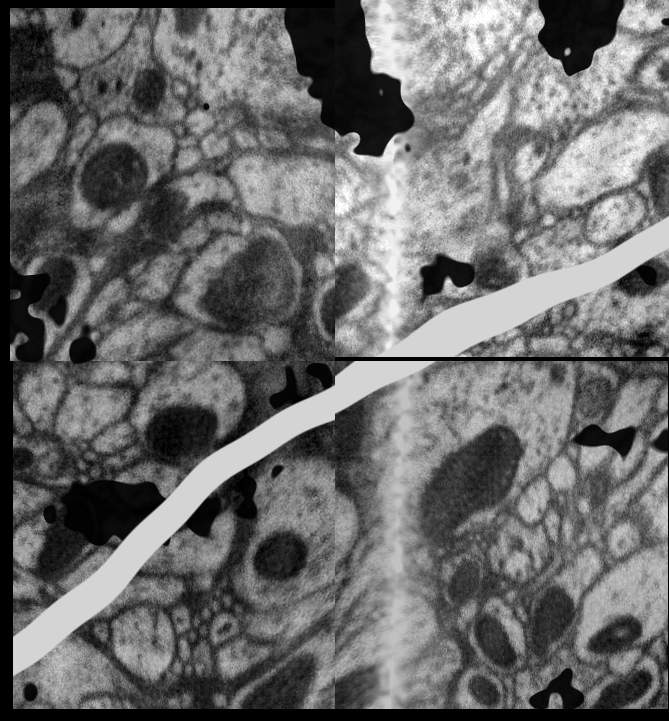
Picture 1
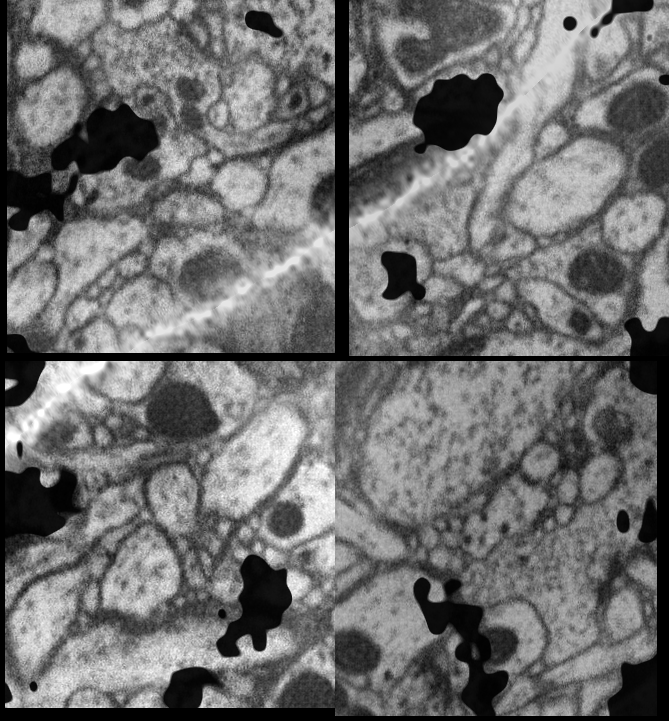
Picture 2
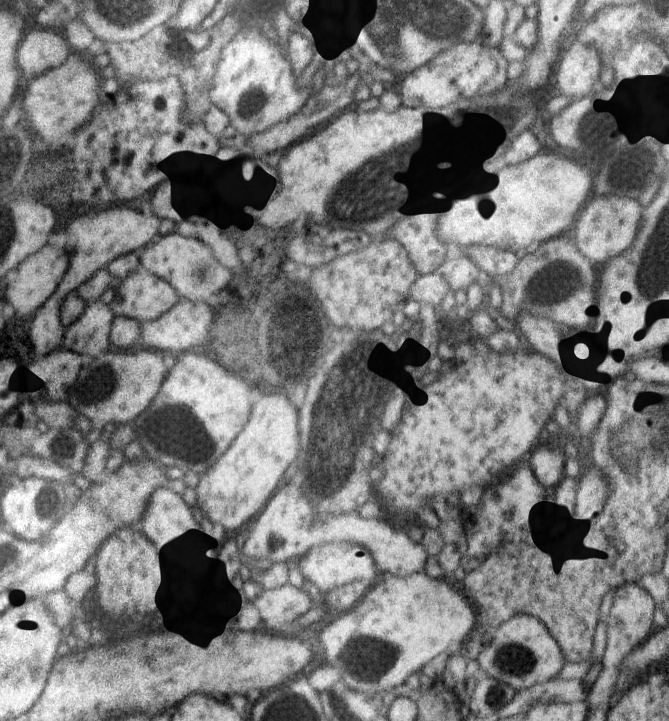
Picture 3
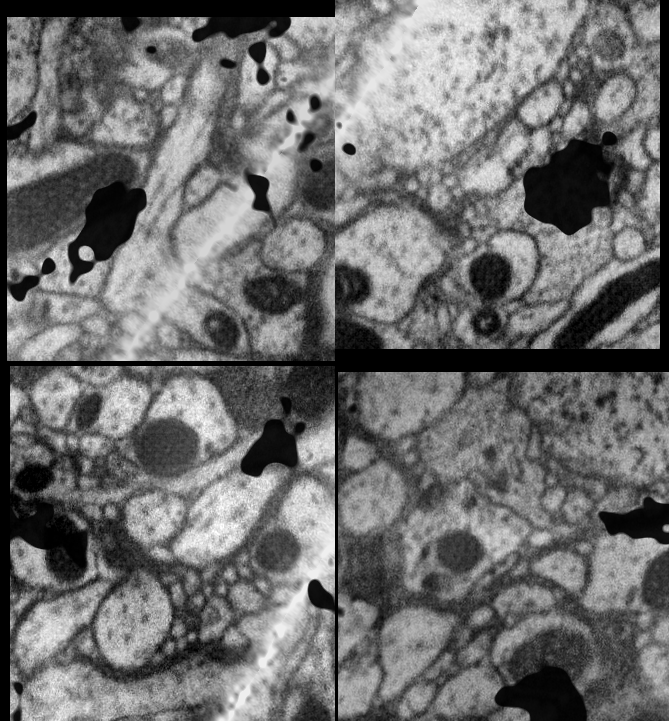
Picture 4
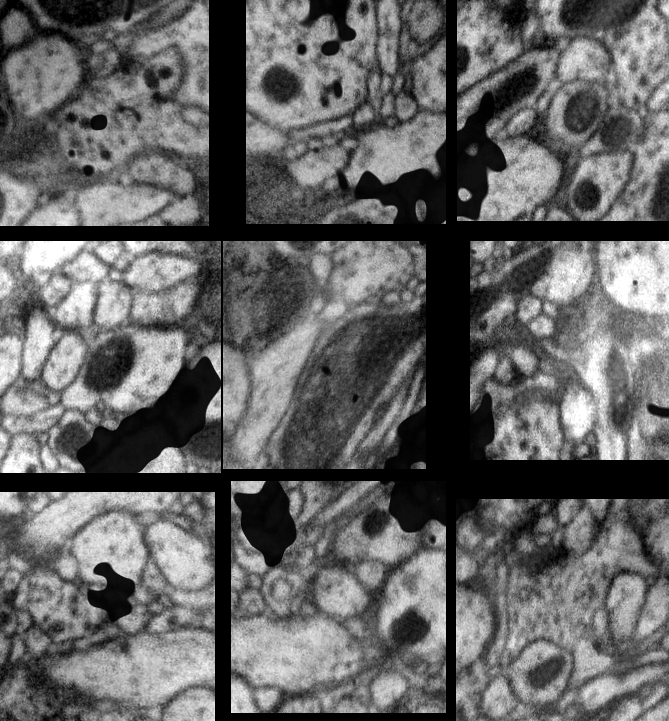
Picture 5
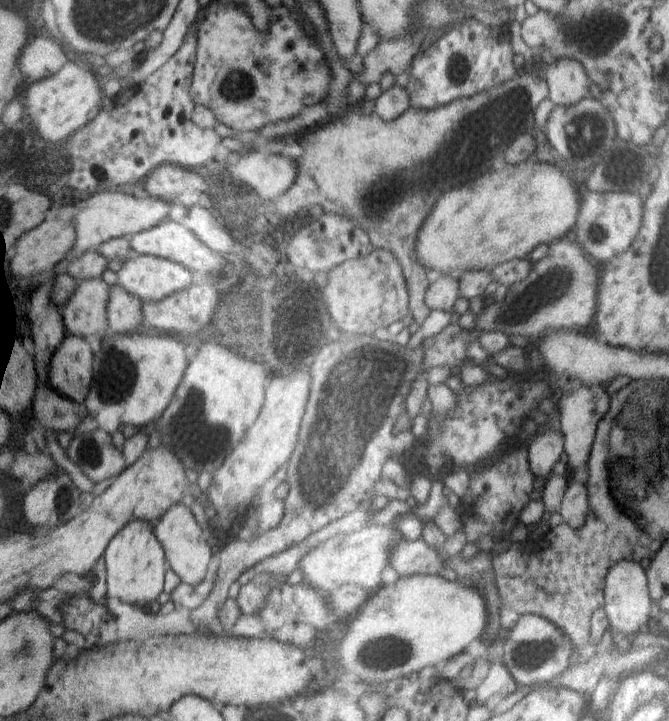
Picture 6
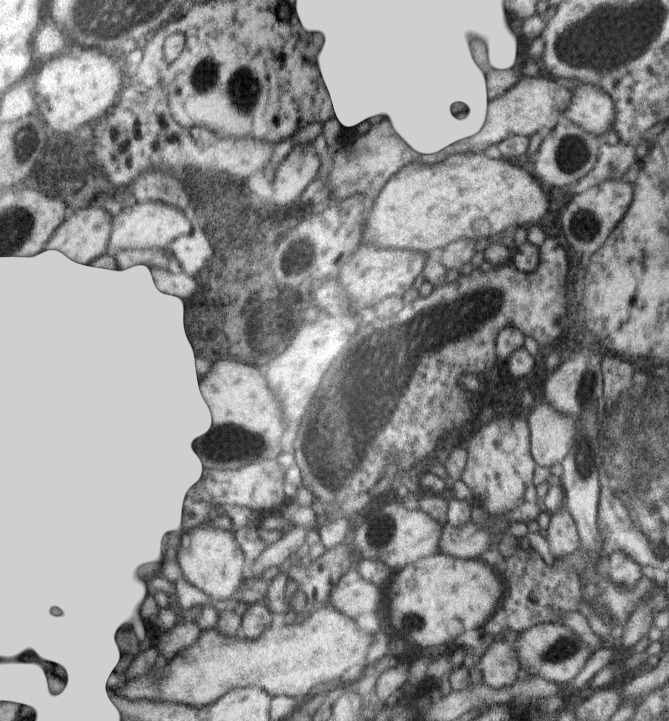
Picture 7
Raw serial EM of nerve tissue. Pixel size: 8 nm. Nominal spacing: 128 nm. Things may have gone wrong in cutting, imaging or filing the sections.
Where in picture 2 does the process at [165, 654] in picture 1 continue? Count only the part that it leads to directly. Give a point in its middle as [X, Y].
[147, 572]

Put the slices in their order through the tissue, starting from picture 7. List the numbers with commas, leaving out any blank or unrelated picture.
7, 5, 6, 3, 2, 4, 1

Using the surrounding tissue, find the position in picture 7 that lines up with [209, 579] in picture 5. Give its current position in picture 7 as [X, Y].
[234, 572]

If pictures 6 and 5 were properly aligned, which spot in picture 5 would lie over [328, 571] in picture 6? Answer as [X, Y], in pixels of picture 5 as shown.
[347, 551]

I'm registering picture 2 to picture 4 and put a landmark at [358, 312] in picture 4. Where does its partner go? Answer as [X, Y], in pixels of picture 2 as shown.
[356, 683]

